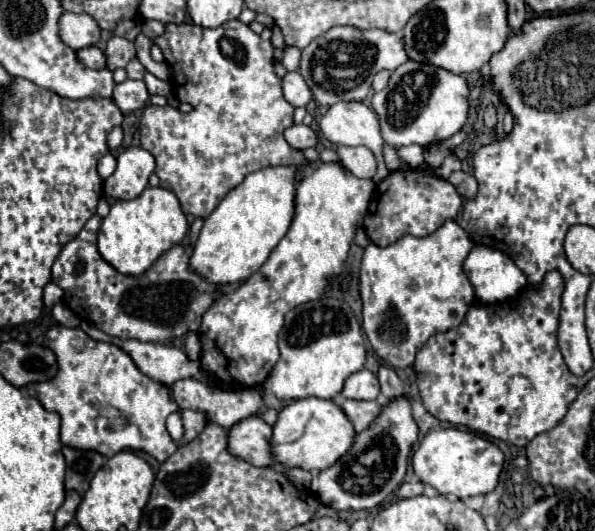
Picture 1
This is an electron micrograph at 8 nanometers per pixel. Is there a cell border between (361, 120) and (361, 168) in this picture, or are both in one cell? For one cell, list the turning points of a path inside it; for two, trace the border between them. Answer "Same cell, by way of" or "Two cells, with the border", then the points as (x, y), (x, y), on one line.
Two cells, with the border (336, 146), (365, 146), (366, 148), (369, 148), (374, 153), (374, 156), (377, 160), (378, 173), (374, 176), (373, 180)

